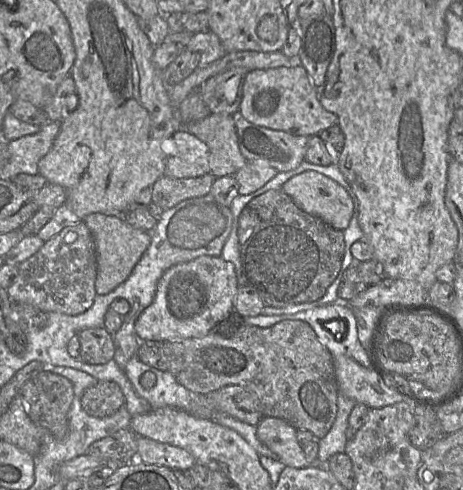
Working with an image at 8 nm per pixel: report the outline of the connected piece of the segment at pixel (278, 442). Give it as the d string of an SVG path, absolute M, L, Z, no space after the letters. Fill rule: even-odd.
M263 417L256 426L258 439L277 456L284 465L306 468L310 463L297 440L297 429L276 417Z

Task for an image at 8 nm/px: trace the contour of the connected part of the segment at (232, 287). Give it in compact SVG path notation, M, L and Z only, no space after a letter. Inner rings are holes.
M201 256L177 264L162 275L153 302L135 322L135 332L145 342L204 337L234 311L238 289L234 264L221 257Z

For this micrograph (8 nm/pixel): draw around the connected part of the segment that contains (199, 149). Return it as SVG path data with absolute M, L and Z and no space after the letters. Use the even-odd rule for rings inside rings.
M178 131L172 138L175 147L167 160L166 176L184 179L210 173L210 151L203 141L186 131Z

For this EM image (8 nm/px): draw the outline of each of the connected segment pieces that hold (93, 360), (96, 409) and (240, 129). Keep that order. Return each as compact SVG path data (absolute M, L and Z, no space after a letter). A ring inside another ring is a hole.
M89 328L78 333L81 344L81 360L91 365L106 364L114 360L114 336L103 328Z
M98 380L88 387L81 397L81 406L90 416L104 418L116 413L125 405L120 386L110 380Z
M239 111L233 114L233 120L237 130L240 151L248 162L264 160L278 172L287 172L296 169L305 161L309 137L294 136L284 131L255 125L247 121Z

